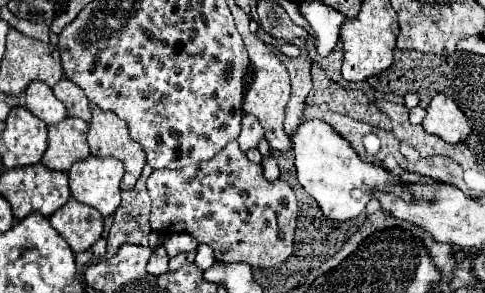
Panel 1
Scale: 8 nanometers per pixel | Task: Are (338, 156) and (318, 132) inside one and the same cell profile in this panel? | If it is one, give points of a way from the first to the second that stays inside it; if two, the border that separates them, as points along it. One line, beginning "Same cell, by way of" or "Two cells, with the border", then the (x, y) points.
Same cell, by way of (327, 142)

